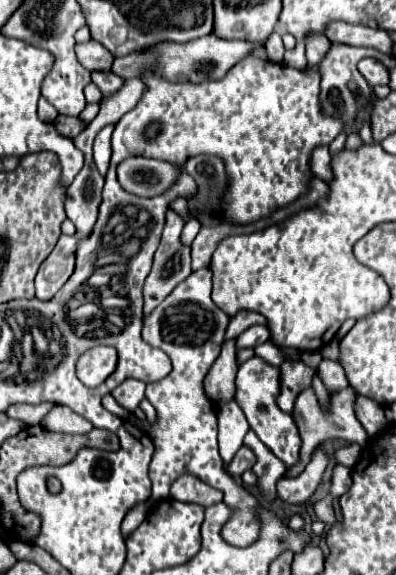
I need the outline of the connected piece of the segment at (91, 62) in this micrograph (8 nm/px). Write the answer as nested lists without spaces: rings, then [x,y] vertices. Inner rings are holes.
[[[92,39],[86,43],[76,43],[76,57],[88,71],[110,71],[110,65],[114,61],[108,49],[102,49],[102,45]]]

